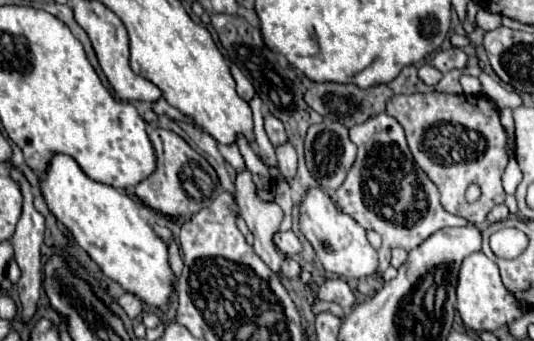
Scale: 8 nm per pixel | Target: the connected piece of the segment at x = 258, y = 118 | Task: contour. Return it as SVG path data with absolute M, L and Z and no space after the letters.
M255 97L251 103L251 111L253 111L253 121L255 121L255 149L265 157L267 165L277 165L275 163L275 149L263 129L263 115L261 115L261 99Z

